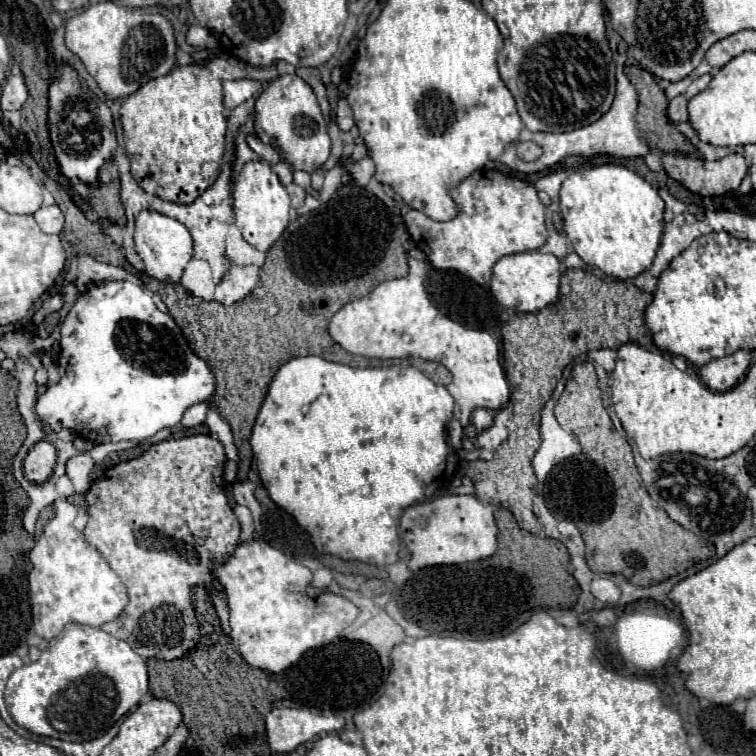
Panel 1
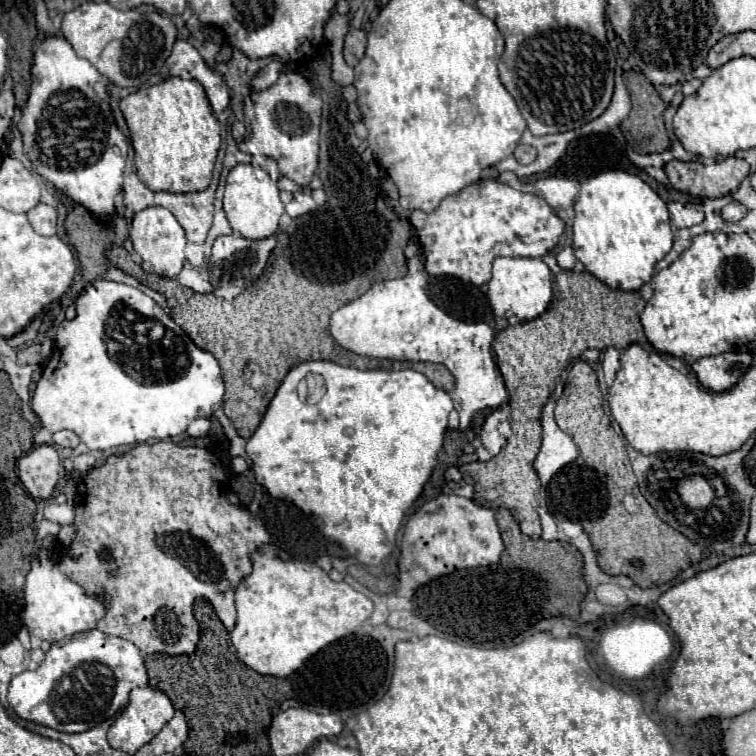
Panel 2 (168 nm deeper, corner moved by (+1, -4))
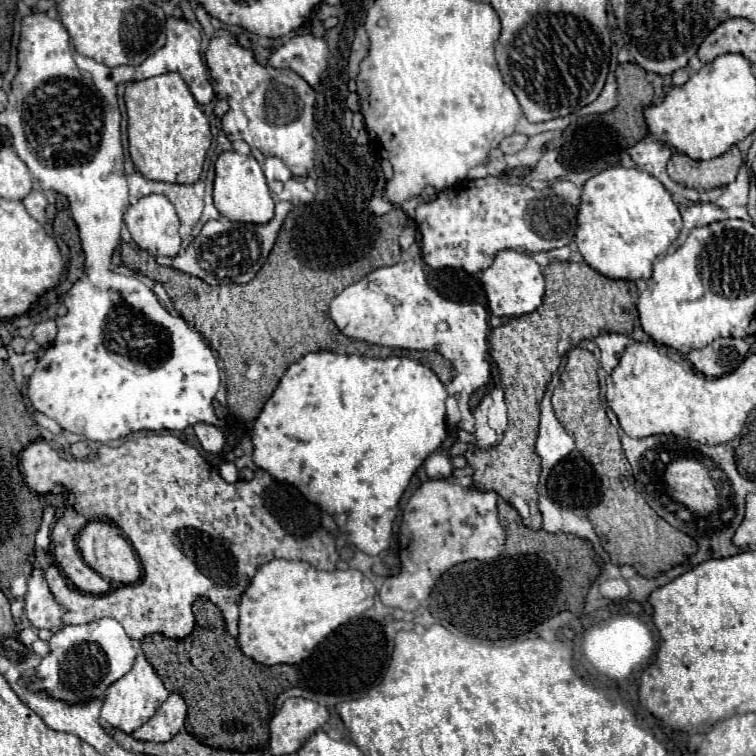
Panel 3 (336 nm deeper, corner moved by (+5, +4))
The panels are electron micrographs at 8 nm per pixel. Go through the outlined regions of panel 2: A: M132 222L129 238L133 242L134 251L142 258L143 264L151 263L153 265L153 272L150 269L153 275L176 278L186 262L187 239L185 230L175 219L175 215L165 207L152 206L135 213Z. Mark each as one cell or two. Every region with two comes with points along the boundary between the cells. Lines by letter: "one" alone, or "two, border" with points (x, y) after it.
A: one

